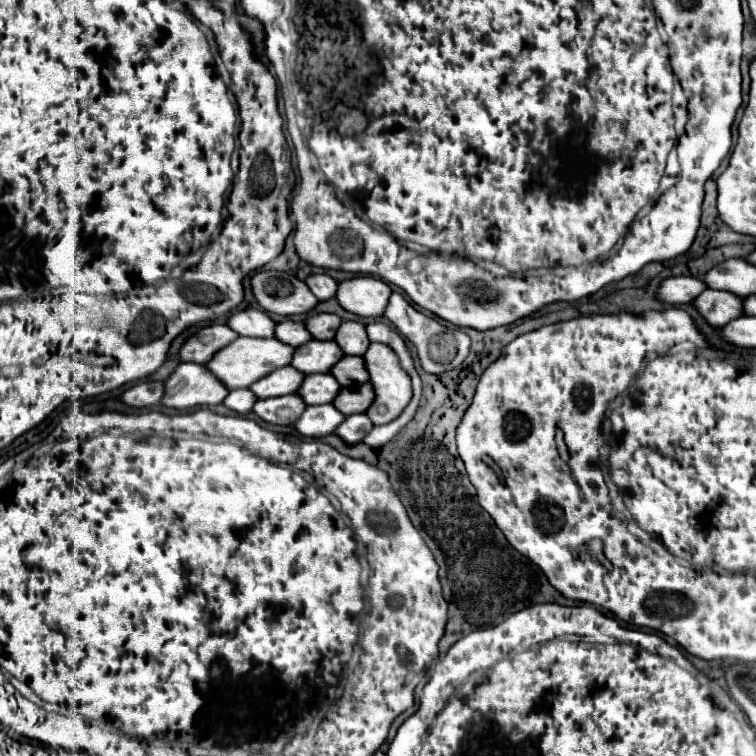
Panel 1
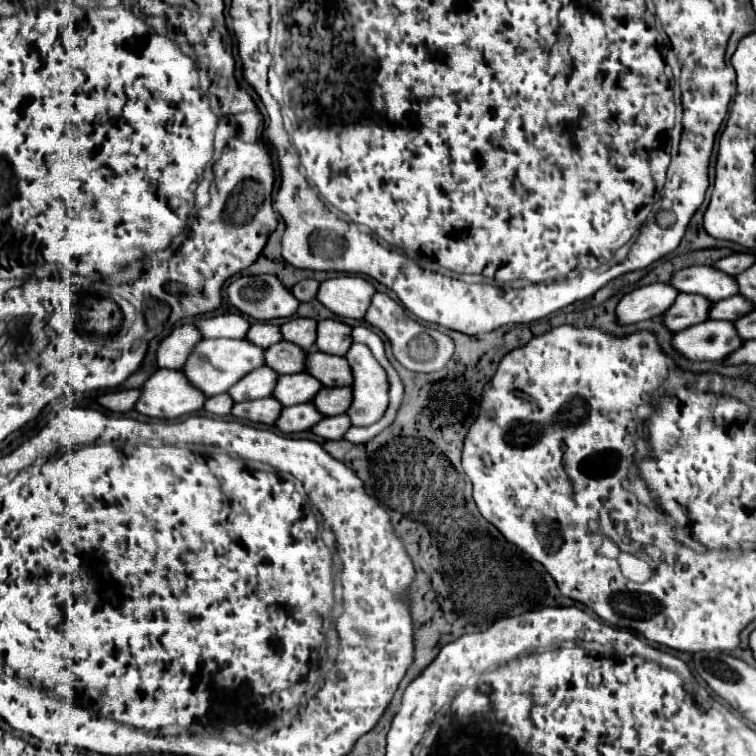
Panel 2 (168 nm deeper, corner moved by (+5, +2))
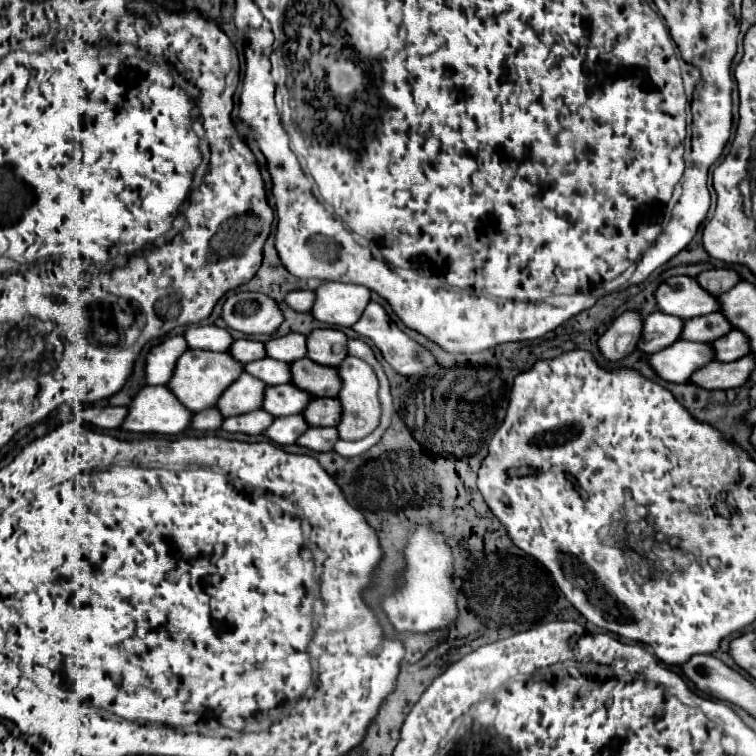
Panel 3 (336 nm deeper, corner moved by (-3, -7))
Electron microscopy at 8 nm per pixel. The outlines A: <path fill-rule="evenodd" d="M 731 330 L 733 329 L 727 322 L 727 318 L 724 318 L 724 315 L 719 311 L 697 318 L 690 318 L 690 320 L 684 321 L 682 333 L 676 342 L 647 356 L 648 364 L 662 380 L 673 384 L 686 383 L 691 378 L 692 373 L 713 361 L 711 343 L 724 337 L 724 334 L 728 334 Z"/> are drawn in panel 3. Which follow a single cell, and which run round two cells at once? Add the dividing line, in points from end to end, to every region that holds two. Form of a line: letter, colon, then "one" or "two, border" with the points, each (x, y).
A: two, border (679, 339), (695, 341), (710, 343)

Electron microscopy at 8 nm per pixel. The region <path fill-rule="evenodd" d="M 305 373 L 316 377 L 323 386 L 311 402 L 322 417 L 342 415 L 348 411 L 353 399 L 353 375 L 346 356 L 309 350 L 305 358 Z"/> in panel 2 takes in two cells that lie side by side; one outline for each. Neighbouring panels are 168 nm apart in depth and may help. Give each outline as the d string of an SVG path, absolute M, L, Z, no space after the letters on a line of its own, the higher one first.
M309 350L305 358L305 373L314 376L323 387L352 386L352 368L346 356Z
M351 386L322 387L311 403L320 411L322 417L342 415L352 404L353 391Z

